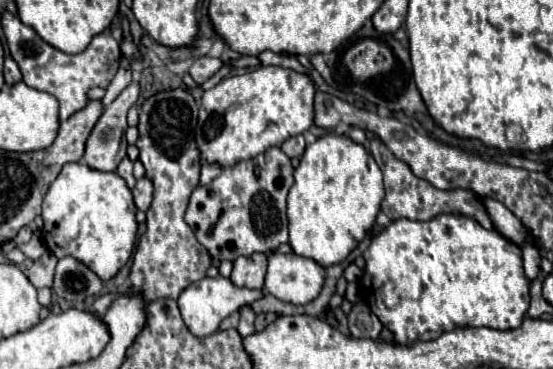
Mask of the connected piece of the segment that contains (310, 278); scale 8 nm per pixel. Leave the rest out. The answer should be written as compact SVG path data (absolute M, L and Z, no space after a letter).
M295 253L269 255L269 269L265 277L265 289L281 301L293 305L305 305L323 289L325 269L313 259L299 257Z

